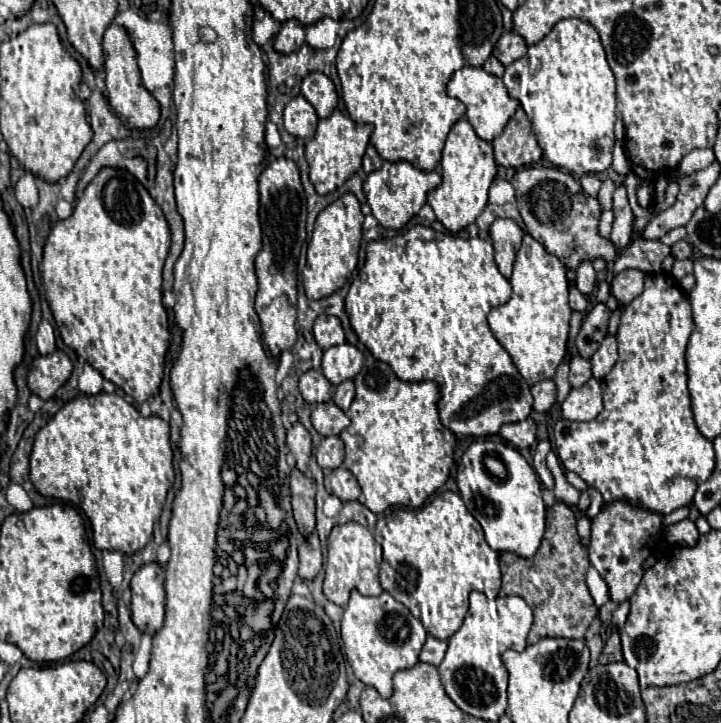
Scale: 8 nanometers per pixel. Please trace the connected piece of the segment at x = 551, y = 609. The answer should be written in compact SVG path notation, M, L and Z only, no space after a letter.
M554 503L546 509L546 533L540 549L532 557L520 557L510 551L500 553L500 595L518 595L534 611L534 625L528 635L528 645L540 641L542 637L568 637L580 641L584 639L586 629L598 615L598 607L594 605L586 587L588 567L590 561L586 545L576 531L576 513L564 503Z

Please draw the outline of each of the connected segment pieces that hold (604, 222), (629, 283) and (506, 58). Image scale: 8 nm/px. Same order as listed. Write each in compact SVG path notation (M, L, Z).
M604 211L604 213L600 215L598 233L600 233L604 239L608 239L608 235L610 235L610 229L612 229L612 221L614 221L614 215L612 215L612 211Z
M626 269L618 273L610 285L610 293L620 305L628 305L644 289L644 273L638 269Z
M506 31L506 33L502 33L502 37L496 41L492 55L506 67L506 65L510 65L512 61L524 57L524 55L526 55L526 49L528 49L528 45L526 45L526 41L524 41L522 35L518 35L516 31Z

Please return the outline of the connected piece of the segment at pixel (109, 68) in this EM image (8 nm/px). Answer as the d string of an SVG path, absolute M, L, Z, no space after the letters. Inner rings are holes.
M112 23L104 33L104 69L106 69L106 91L108 91L108 103L112 103L112 109L126 117L128 129L150 129L160 119L160 107L158 101L144 89L140 83L140 69L136 63L136 51L132 47L130 35L124 27Z

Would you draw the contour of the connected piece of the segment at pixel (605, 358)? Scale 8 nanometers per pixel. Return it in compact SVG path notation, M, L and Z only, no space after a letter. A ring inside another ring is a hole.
M606 337L602 341L602 345L598 347L598 351L592 355L592 373L596 379L602 379L616 363L618 359L618 347L616 347L616 339L614 337Z

